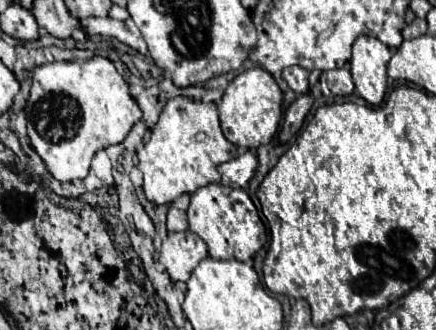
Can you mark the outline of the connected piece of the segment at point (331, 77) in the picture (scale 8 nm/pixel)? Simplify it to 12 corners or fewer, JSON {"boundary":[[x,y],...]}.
{"boundary":[[331,69],[321,74],[325,96],[353,93],[349,69]]}

